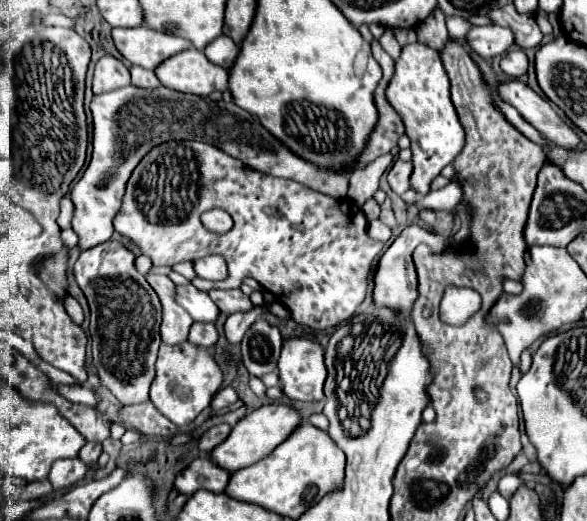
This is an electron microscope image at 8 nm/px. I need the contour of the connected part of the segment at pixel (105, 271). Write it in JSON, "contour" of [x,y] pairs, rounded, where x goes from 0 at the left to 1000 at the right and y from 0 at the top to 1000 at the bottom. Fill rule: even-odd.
{"contour":[[[179,463],[141,482],[124,524],[152,578],[158,701],[172,739],[210,777],[250,770],[254,739],[264,724],[267,670],[274,662],[274,578],[264,555],[230,516],[230,489],[203,463]]]}

